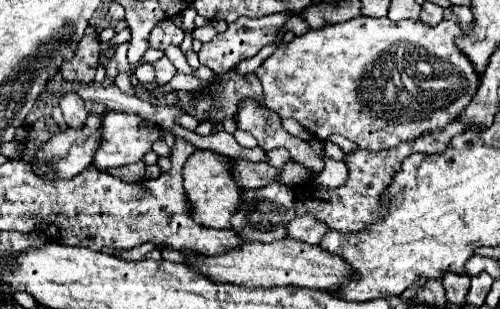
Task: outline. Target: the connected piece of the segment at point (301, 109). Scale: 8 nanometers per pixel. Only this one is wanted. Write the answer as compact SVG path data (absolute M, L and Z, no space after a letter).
M358 16L342 24L308 30L304 36L278 48L256 70L264 88L264 106L274 110L280 118L298 120L322 140L328 140L330 134L340 134L364 150L380 152L394 148L424 132L444 128L444 124L456 120L472 102L482 76L456 46L456 38L460 36L464 36L464 30L452 20L442 20L428 28L428 24L420 20L392 22L390 18L370 16Z

